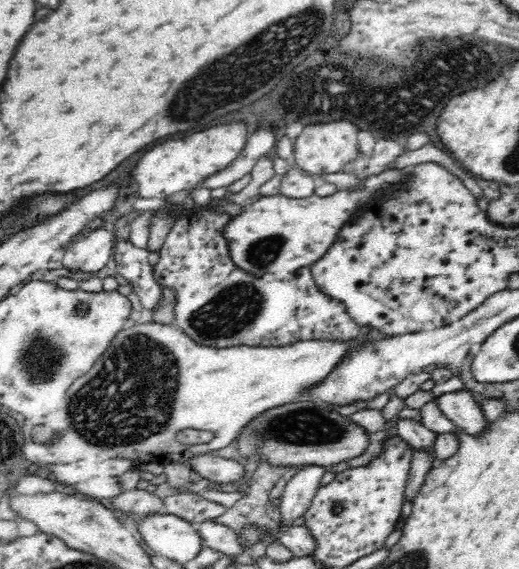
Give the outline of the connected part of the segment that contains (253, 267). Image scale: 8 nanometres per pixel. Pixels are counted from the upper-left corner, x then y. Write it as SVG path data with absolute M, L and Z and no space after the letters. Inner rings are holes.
M410 168L401 171L389 170L381 175L359 179L356 188L340 188L332 196L290 198L283 194L258 195L241 206L238 214L229 214L225 227L230 259L242 271L253 277L274 278L310 267L329 251L342 228L350 221L355 211L364 205L373 194L393 186L407 176Z

